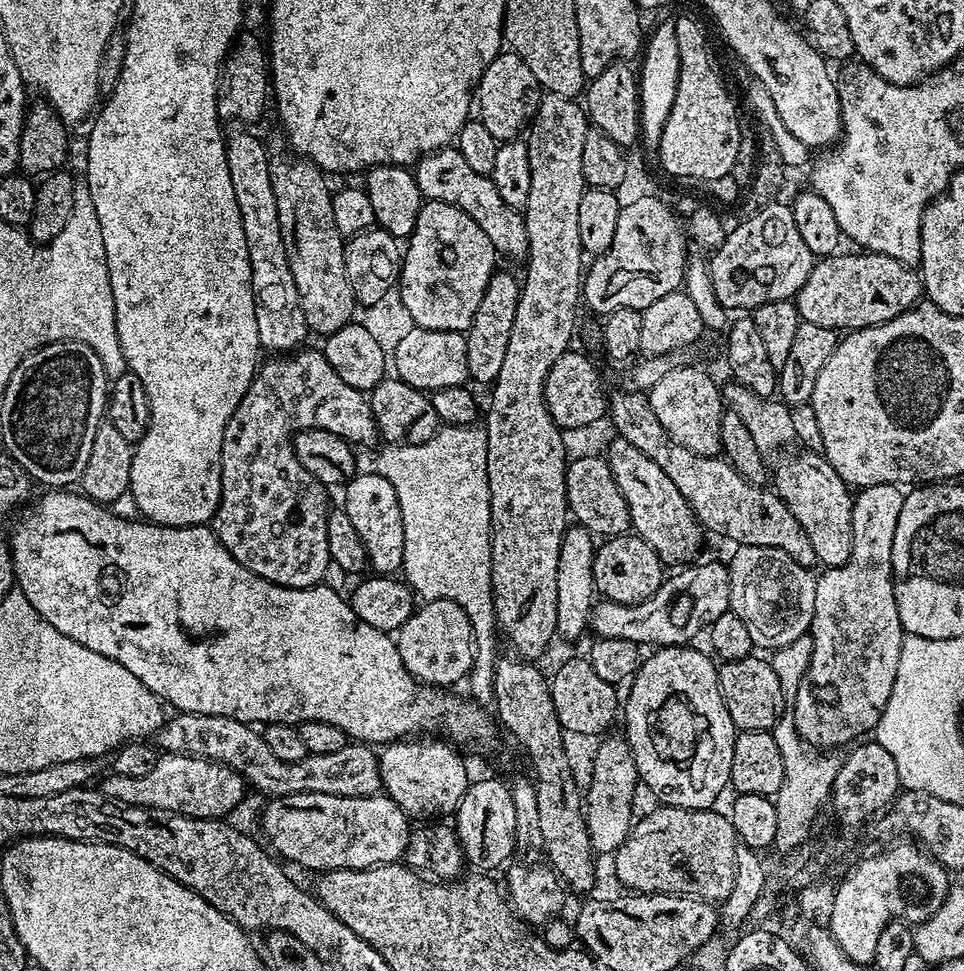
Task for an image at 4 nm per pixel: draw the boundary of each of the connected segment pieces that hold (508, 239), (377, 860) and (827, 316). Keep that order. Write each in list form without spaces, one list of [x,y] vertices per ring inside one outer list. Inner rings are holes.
[[[449,146],[421,157],[412,173],[425,199],[444,201],[462,210],[481,227],[497,255],[502,254],[514,262],[525,261],[528,254],[528,235],[523,215],[506,205],[491,177],[477,174],[471,169],[457,147]]]
[[[290,794],[269,799],[265,804],[268,805],[264,808],[263,839],[272,843],[271,851],[285,861],[293,860],[304,868],[316,868],[317,873],[329,872],[335,868],[373,868],[375,864],[395,864],[408,851],[410,817],[387,794]]]
[[[877,252],[844,255],[825,256],[813,263],[810,278],[802,282],[794,297],[801,321],[837,330],[869,328],[890,322],[890,318],[898,318],[898,314],[921,303],[922,281],[916,268],[907,268],[902,262]]]

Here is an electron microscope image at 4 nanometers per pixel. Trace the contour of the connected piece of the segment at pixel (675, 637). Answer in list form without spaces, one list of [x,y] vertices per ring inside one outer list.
[[[689,563],[681,567],[677,576],[669,575],[660,589],[648,600],[637,604],[619,604],[613,600],[601,599],[593,603],[590,619],[591,631],[599,638],[626,638],[641,646],[684,646],[722,614],[726,614],[730,604],[729,565]]]

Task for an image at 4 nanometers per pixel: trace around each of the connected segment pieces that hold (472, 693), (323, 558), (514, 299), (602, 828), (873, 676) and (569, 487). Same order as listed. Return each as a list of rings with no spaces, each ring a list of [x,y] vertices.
[[[457,424],[441,427],[434,438],[421,444],[384,446],[374,464],[375,471],[384,476],[390,486],[394,486],[398,494],[398,506],[402,506],[402,530],[406,530],[403,579],[421,601],[458,602],[458,606],[466,610],[466,618],[470,618],[472,669],[466,677],[467,695],[485,710],[491,709],[496,703],[494,670],[498,659],[498,629],[492,597],[492,515],[486,474],[487,449],[488,433],[483,427]]]
[[[309,346],[301,347],[299,350],[293,351],[291,354],[276,354],[271,358],[265,359],[263,363],[257,367],[256,377],[250,382],[250,386],[246,390],[246,394],[242,398],[242,402],[238,402],[238,410],[234,410],[234,414],[230,418],[230,422],[226,422],[224,433],[222,434],[222,462],[220,463],[220,505],[216,507],[216,515],[210,521],[210,527],[220,543],[226,546],[226,550],[232,557],[252,573],[264,577],[268,581],[275,584],[286,585],[287,588],[312,588],[314,585],[321,583],[326,577],[325,574],[330,569],[331,560],[329,558],[329,542],[327,541],[326,522],[328,521],[328,513],[330,511],[330,503],[328,504],[328,490],[320,481],[316,480],[312,474],[307,473],[302,463],[296,460],[294,446],[292,445],[293,436],[297,432],[307,430],[307,428],[321,428],[324,431],[333,432],[334,435],[342,436],[353,445],[377,443],[378,433],[376,431],[376,423],[374,416],[368,405],[368,396],[363,392],[359,392],[354,386],[349,386],[347,382],[342,382],[342,378],[338,378],[338,374],[334,374],[334,366],[330,366],[330,362],[326,362],[323,351],[316,352]]]
[[[493,271],[490,282],[482,294],[482,302],[478,302],[478,310],[474,314],[472,324],[466,330],[466,370],[468,380],[477,380],[480,384],[491,386],[498,378],[498,370],[502,370],[502,361],[506,354],[506,346],[510,342],[510,329],[514,326],[514,310],[518,310],[521,281],[516,280],[508,272]]]
[[[608,734],[599,741],[600,749],[592,760],[592,781],[586,788],[586,819],[593,853],[615,853],[617,848],[632,831],[634,815],[632,803],[636,800],[636,784],[641,783],[640,775],[634,762],[634,754],[630,750],[627,739],[623,735]]]
[[[879,484],[861,488],[852,501],[852,533],[854,546],[850,558],[841,568],[824,568],[815,577],[815,601],[812,637],[812,657],[808,674],[802,678],[790,704],[790,714],[796,720],[800,739],[816,750],[840,750],[843,744],[851,745],[875,729],[890,690],[894,690],[894,674],[898,674],[898,658],[906,635],[898,618],[896,586],[892,578],[892,551],[894,530],[898,530],[898,514],[902,514],[905,493],[895,484]]]
[[[603,455],[580,456],[573,464],[571,461],[564,470],[564,485],[571,519],[591,532],[593,537],[611,538],[629,531],[632,519],[626,498],[622,498],[622,490],[618,490],[618,482],[614,482],[608,461]]]

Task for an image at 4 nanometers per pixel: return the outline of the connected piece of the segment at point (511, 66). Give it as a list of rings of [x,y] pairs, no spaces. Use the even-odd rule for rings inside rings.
[[[511,50],[501,51],[494,61],[490,62],[490,66],[483,72],[483,76],[477,84],[478,118],[498,142],[517,139],[531,123],[532,116],[540,105],[541,95],[542,89],[537,78],[522,61],[522,58]]]

